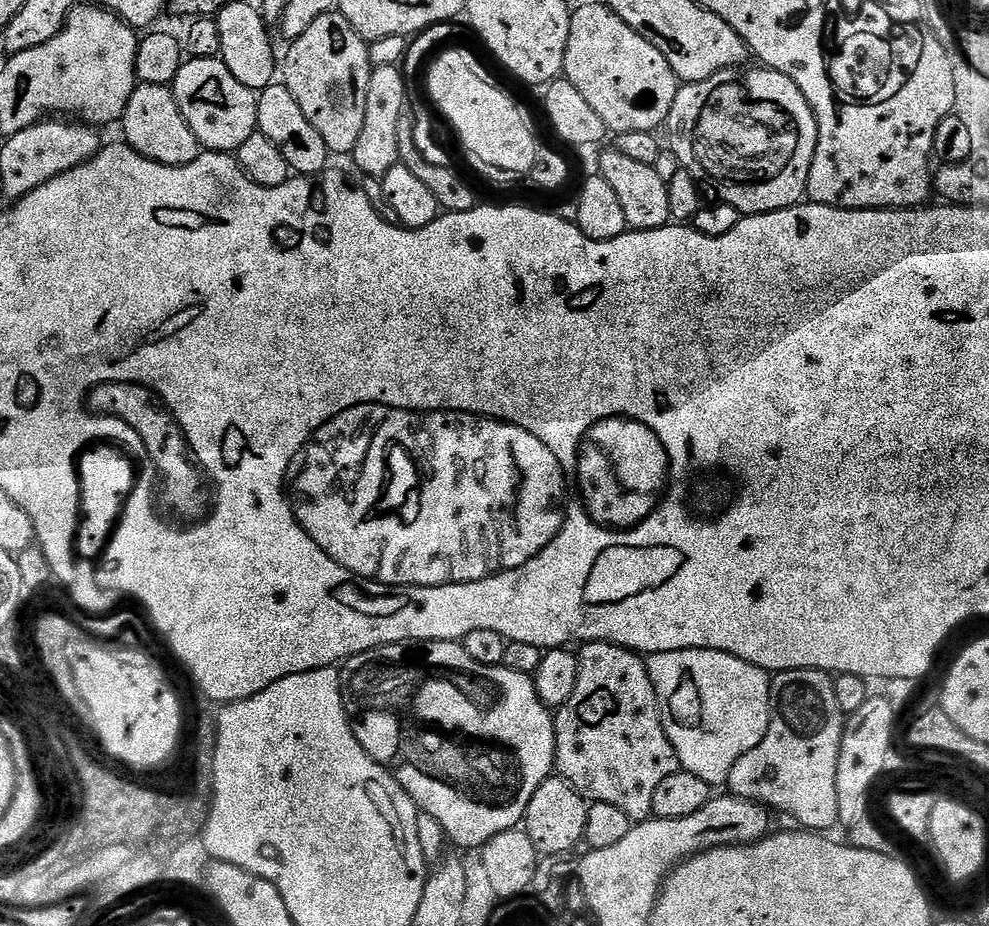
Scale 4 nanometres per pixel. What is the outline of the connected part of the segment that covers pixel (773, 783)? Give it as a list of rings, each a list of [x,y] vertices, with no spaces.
[[[814,668],[780,670],[771,677],[772,717],[766,738],[734,764],[728,775],[727,791],[740,800],[762,804],[773,813],[785,812],[804,830],[824,834],[840,824],[838,810],[838,758],[846,723],[845,709],[835,694],[833,677]]]

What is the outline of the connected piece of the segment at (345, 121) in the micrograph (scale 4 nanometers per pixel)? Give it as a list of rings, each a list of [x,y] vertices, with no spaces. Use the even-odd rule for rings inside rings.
[[[333,10],[310,22],[310,30],[291,41],[287,47],[288,53],[282,56],[282,82],[290,94],[294,94],[294,102],[302,106],[302,114],[310,118],[310,126],[322,134],[322,142],[326,142],[329,153],[351,154],[358,142],[358,134],[362,134],[362,122],[366,122],[366,90],[373,70],[364,37],[356,33],[354,26],[350,26],[348,19],[339,11]]]

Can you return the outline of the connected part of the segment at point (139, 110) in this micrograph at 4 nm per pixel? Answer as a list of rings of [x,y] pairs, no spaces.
[[[137,83],[124,111],[122,127],[123,139],[133,150],[166,166],[182,166],[194,162],[194,158],[198,158],[202,151],[194,130],[190,130],[186,118],[182,118],[176,96],[168,86]]]

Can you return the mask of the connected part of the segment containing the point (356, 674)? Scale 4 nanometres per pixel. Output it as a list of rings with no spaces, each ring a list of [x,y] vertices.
[[[418,640],[371,648],[343,661],[340,685],[348,719],[352,721],[352,729],[362,750],[366,750],[366,754],[370,754],[370,758],[374,758],[374,762],[378,762],[392,776],[400,790],[415,802],[419,811],[436,818],[447,839],[460,848],[480,850],[490,838],[513,831],[523,821],[530,806],[530,798],[534,798],[538,786],[542,786],[542,782],[553,775],[556,767],[556,722],[553,709],[545,706],[542,698],[538,698],[535,679],[503,666],[482,666],[482,662],[474,662],[474,658],[466,654],[463,643],[454,640]]]

